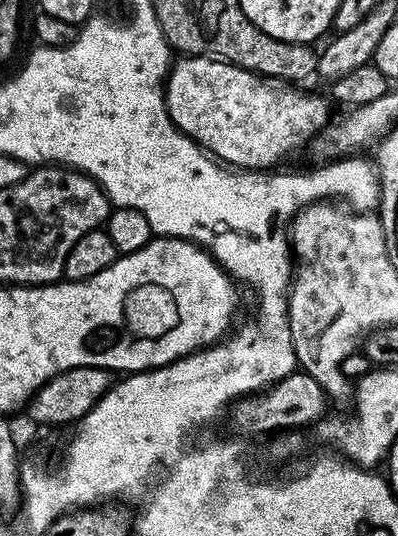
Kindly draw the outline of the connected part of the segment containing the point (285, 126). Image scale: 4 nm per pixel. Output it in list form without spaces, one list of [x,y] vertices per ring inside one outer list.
[[[183,55],[176,58],[167,73],[165,84],[167,111],[176,127],[199,144],[208,155],[235,169],[278,168],[282,159],[301,150],[311,138],[314,140],[328,126],[328,100],[323,100],[319,95],[306,95],[299,90],[303,89],[286,79],[268,79],[235,63],[209,55]]]

